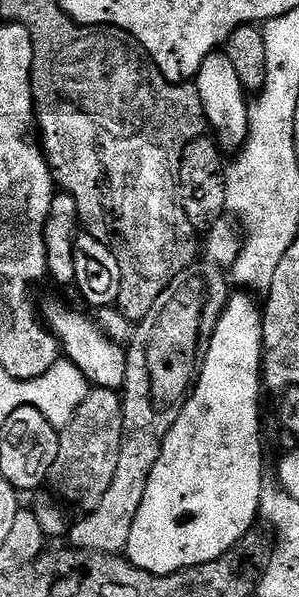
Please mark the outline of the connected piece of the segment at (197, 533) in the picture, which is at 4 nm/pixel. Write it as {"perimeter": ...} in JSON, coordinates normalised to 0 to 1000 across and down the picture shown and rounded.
{"perimeter":[[[793,487],[753,509],[746,528],[679,588],[656,640],[605,685],[585,715],[545,742],[532,776],[492,802],[465,863],[438,876],[438,903],[425,931],[458,953],[532,963],[595,960],[706,936],[732,936],[813,896],[849,884],[846,871],[866,866],[873,807],[890,797],[886,765],[873,760],[873,658],[880,660],[880,518],[843,504],[829,489]]]}

